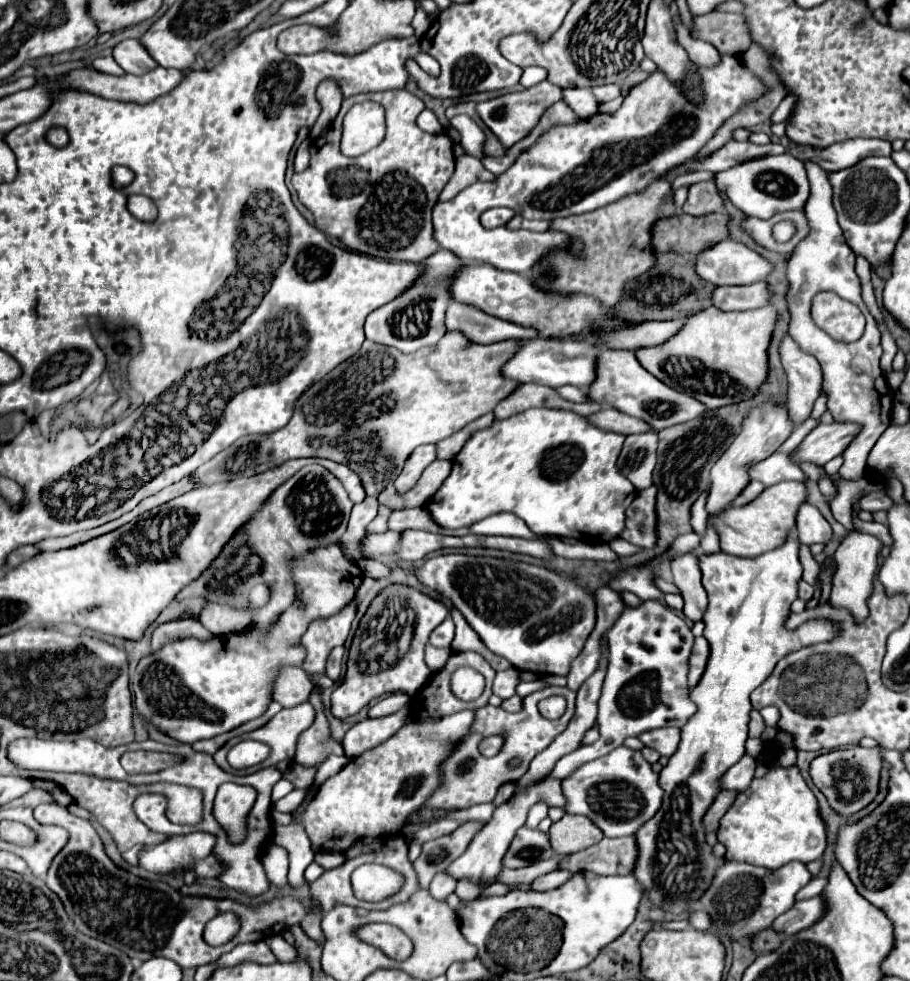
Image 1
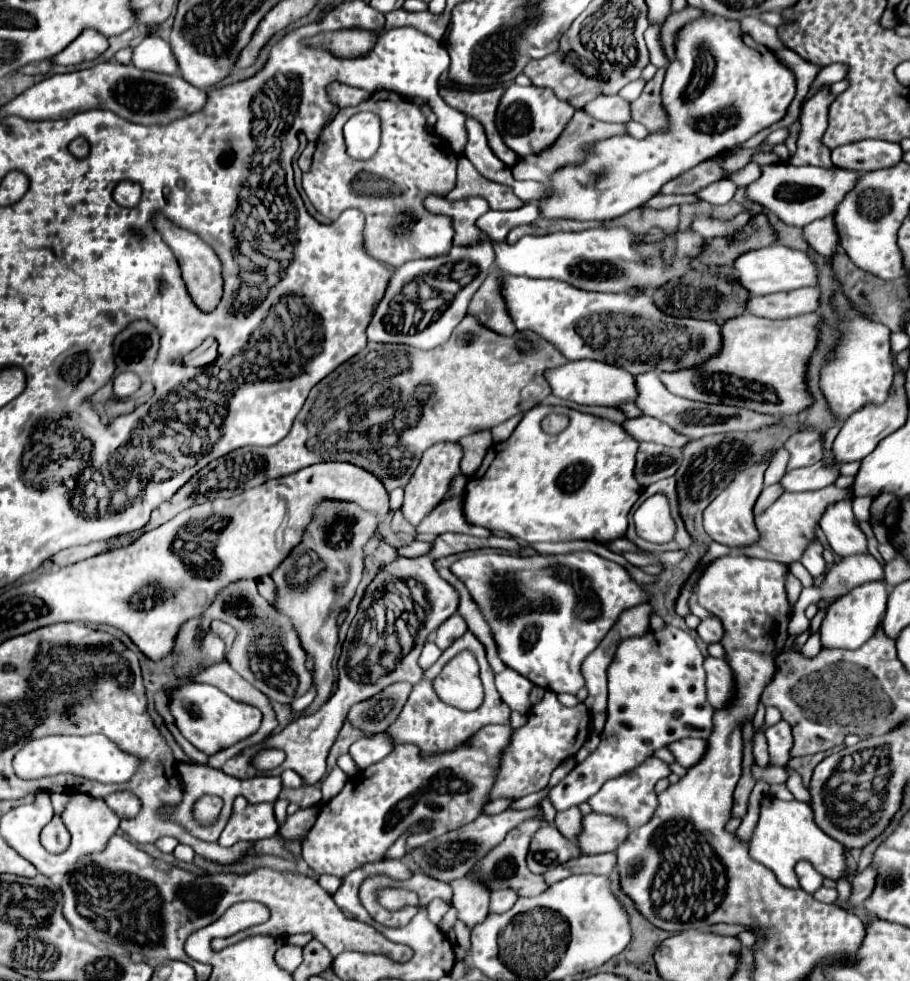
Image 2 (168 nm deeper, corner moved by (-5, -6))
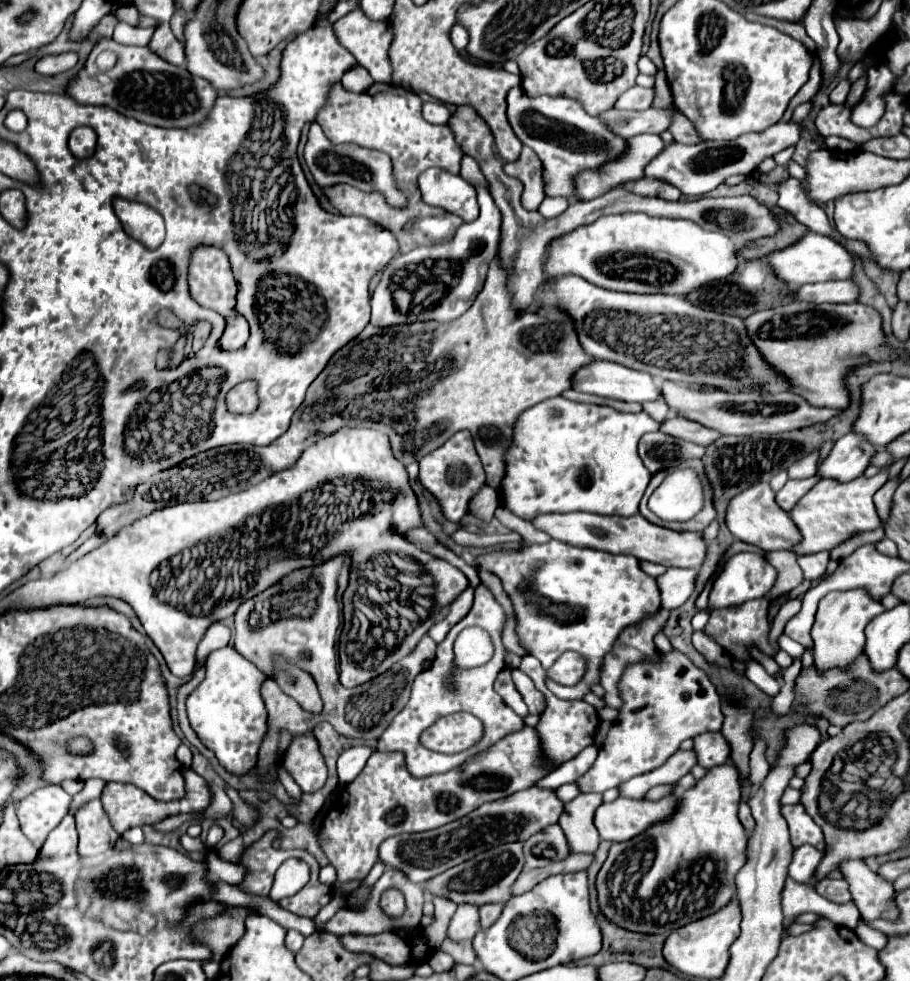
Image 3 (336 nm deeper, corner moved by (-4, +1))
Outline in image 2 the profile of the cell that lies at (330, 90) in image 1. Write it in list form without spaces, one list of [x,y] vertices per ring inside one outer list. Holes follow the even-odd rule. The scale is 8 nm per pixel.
[[[332,83],[328,87],[328,95],[330,95],[332,103],[336,103],[338,107],[348,107],[350,103],[352,105],[358,105],[358,103],[366,101],[366,97],[370,97],[370,93],[366,93],[364,89],[348,87],[344,83]]]

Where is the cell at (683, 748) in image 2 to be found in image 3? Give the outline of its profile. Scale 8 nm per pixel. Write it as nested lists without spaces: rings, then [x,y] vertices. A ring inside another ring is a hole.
[[[707,732],[695,736],[693,750],[697,756],[697,764],[703,768],[713,768],[729,760],[729,746],[719,732]]]

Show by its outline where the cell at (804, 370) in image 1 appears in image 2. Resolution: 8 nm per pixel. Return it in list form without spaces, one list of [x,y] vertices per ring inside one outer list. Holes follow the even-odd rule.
[[[814,429],[800,431],[792,435],[786,443],[786,449],[790,451],[790,461],[788,469],[798,469],[798,467],[808,467],[816,461],[822,459],[822,443],[820,443],[820,433]]]

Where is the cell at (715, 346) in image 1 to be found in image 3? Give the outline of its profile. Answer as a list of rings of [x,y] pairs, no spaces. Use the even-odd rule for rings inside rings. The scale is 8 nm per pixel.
[[[789,302],[777,308],[759,310],[745,320],[751,342],[763,360],[789,382],[789,392],[803,396],[811,406],[843,410],[849,404],[849,392],[843,376],[855,364],[881,360],[889,356],[883,348],[881,316],[875,308],[851,304],[807,304]]]

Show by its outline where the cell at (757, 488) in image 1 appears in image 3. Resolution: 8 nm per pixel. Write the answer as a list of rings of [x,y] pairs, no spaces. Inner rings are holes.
[[[819,478],[789,480],[779,492],[775,492],[775,502],[779,504],[779,508],[789,510],[793,502],[797,502],[797,498],[801,498],[801,494],[805,494],[805,490],[809,490],[809,486],[813,486],[815,482],[819,482]]]

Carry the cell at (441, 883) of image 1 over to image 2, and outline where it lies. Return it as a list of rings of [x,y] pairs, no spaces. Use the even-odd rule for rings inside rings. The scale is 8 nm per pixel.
[[[434,899],[434,901],[430,901],[428,907],[426,907],[428,917],[430,917],[434,923],[438,923],[438,921],[444,917],[444,913],[446,913],[448,909],[450,909],[450,907],[448,907],[442,899]]]

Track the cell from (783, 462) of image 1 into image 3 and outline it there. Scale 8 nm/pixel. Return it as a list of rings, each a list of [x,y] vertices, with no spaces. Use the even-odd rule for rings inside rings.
[[[845,434],[835,442],[829,456],[817,466],[815,476],[823,480],[831,478],[837,482],[849,482],[849,478],[853,480],[863,474],[873,452],[875,446],[869,446],[869,442],[861,442],[857,434]]]

